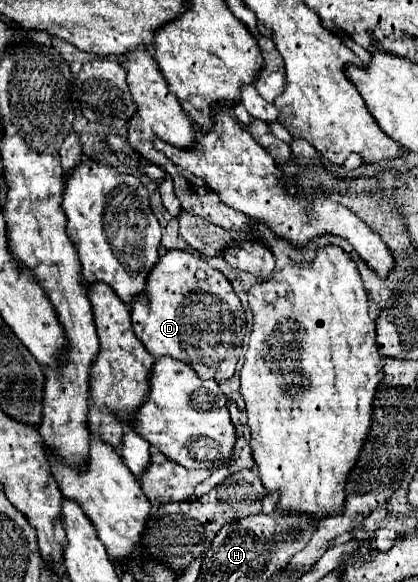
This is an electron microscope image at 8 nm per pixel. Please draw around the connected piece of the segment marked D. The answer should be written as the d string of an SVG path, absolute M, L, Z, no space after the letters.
M166 250L160 256L160 262L156 262L156 266L152 268L152 274L148 274L148 282L144 290L146 288L148 294L144 294L144 298L136 298L136 302L132 302L130 306L134 334L142 340L146 350L154 358L172 356L188 364L204 380L208 378L214 378L216 382L228 380L236 372L238 358L244 350L244 334L246 334L244 308L228 278L222 272L208 266L206 260L200 258L198 254L184 252L184 250Z

